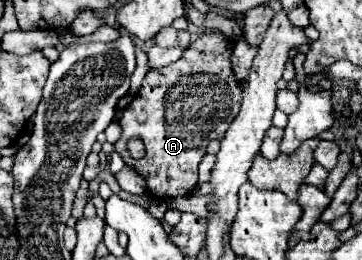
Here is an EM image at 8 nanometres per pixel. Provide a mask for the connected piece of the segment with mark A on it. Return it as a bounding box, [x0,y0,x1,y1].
[115,32,241,200]

